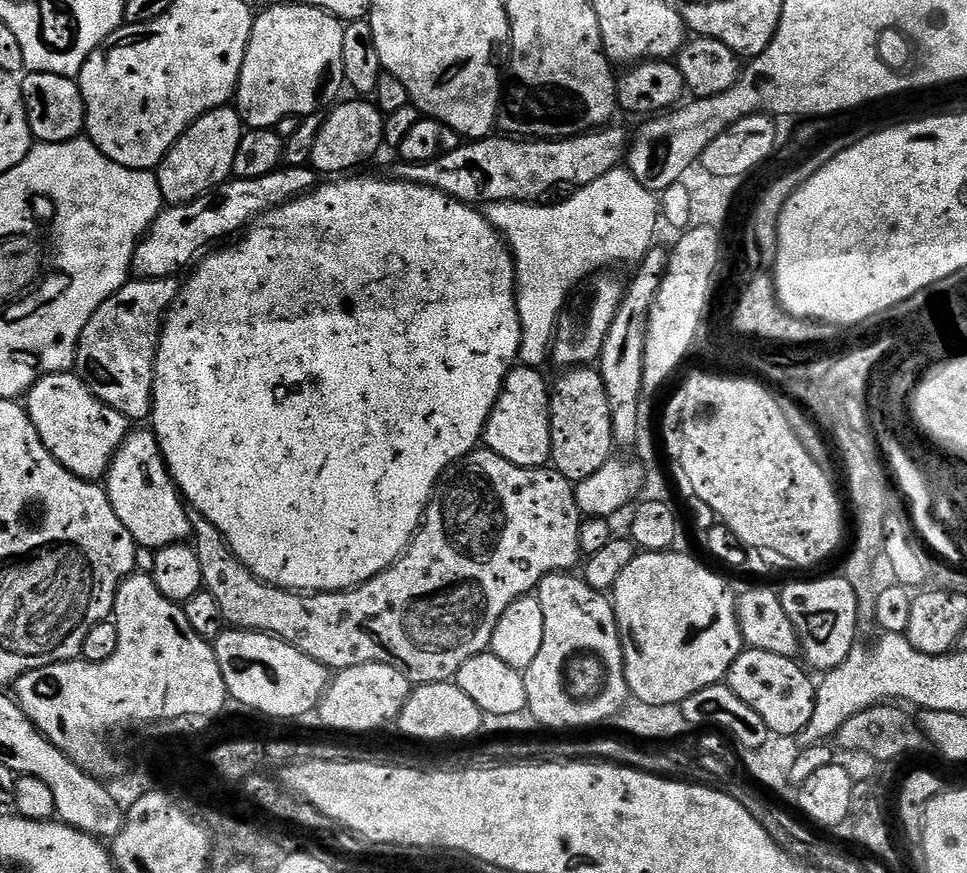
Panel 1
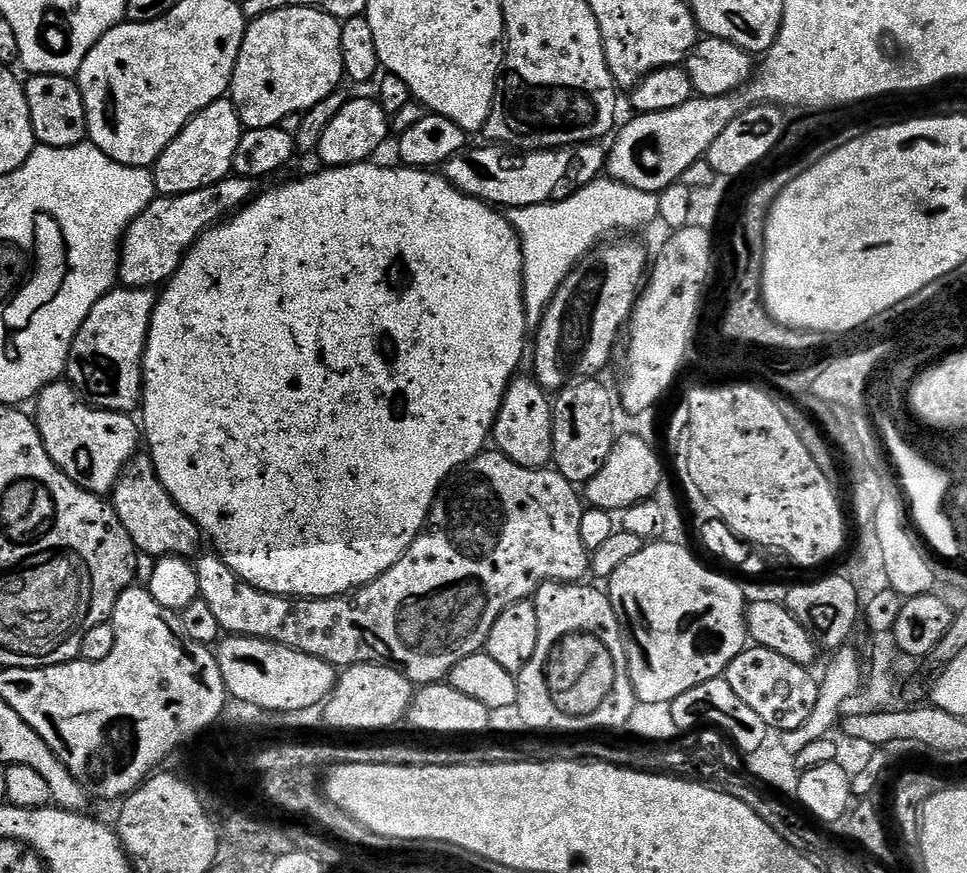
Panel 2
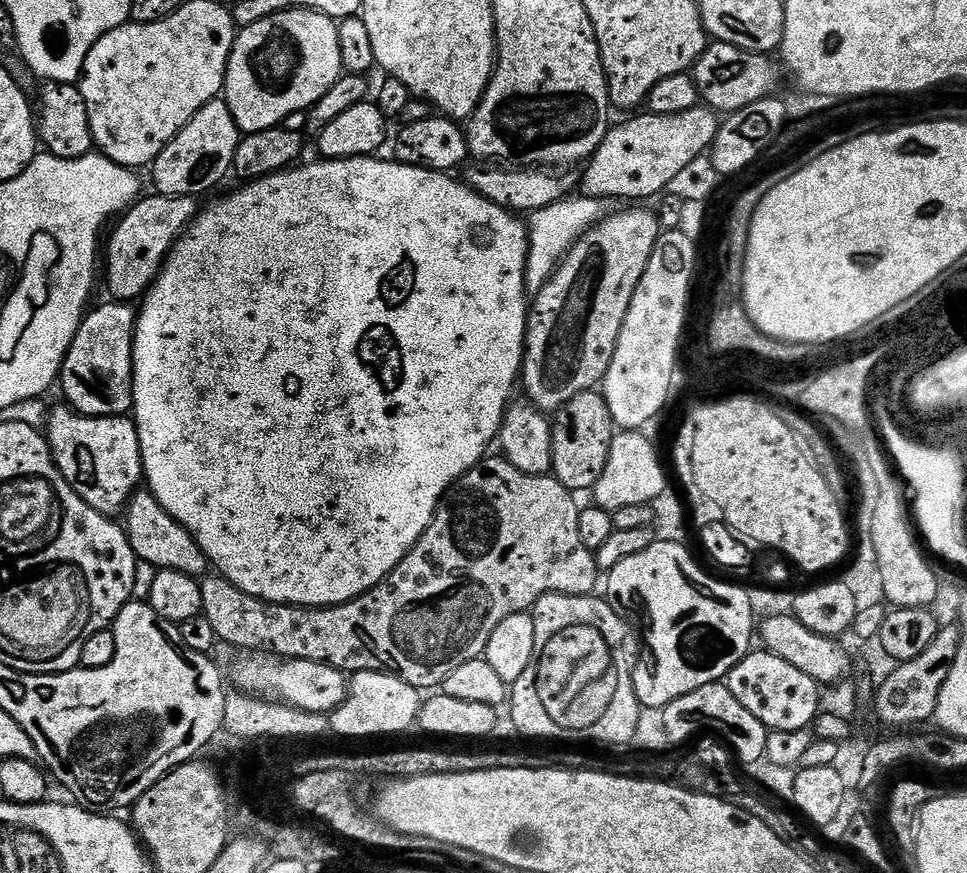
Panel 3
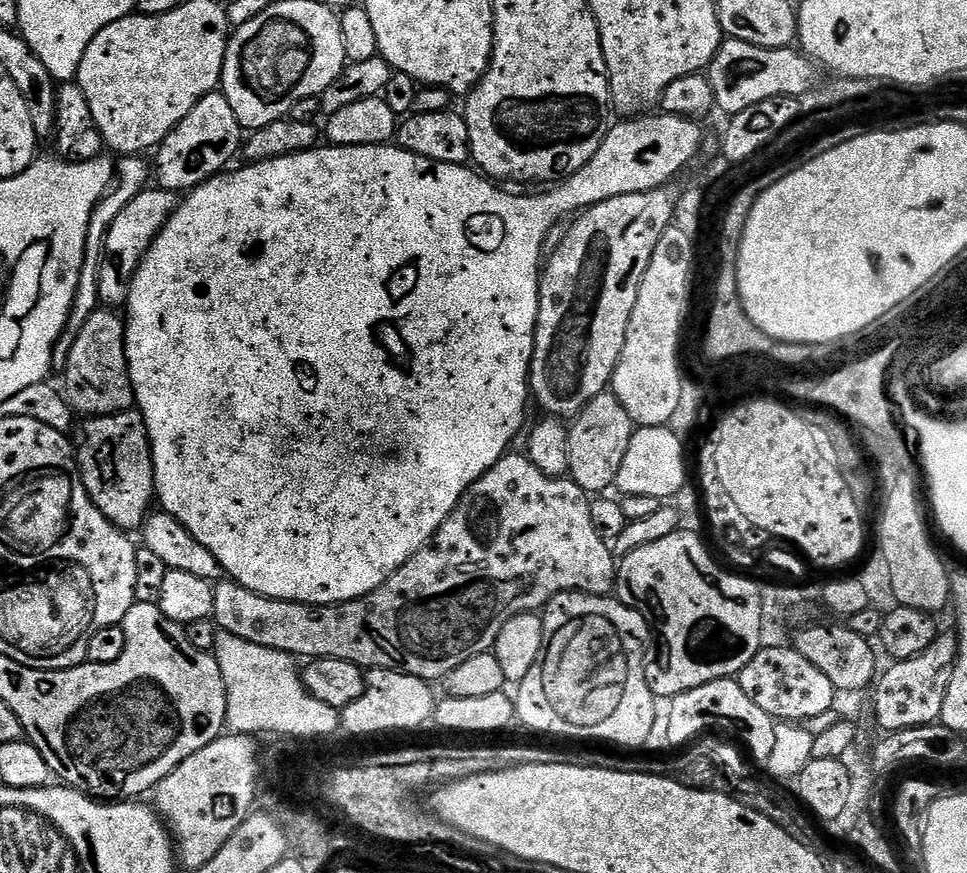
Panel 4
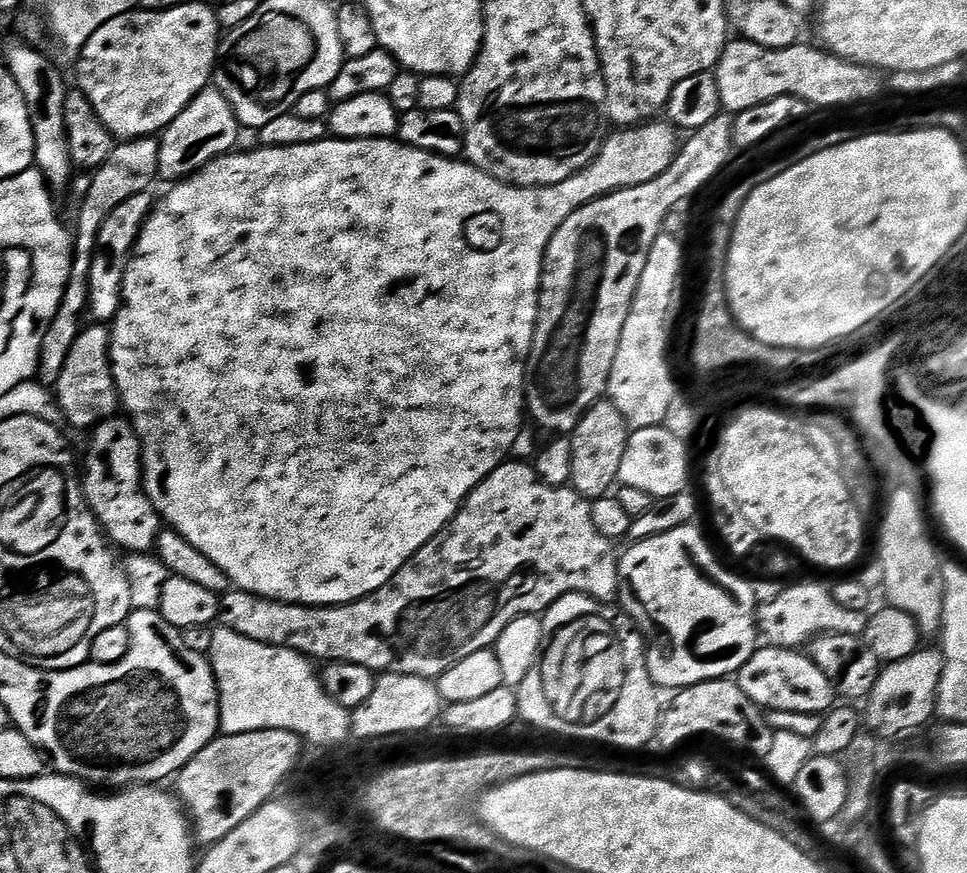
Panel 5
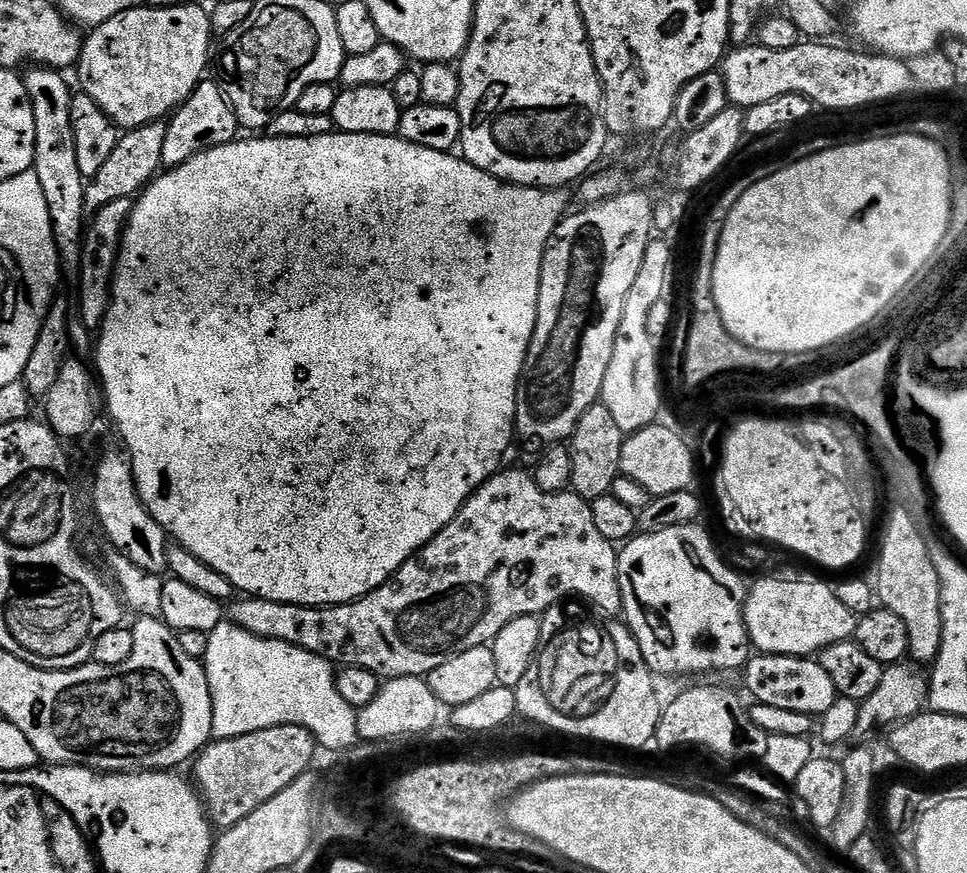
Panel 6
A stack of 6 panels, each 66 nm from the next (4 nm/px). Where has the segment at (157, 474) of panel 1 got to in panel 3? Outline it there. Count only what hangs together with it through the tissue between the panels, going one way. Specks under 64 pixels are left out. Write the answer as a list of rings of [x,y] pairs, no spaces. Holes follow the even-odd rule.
[[[151,490],[137,491],[128,501],[126,509],[126,531],[128,541],[134,550],[137,561],[153,564],[153,569],[176,569],[187,576],[203,577],[209,571],[208,555],[198,546],[198,542],[187,530],[160,505],[158,498]]]

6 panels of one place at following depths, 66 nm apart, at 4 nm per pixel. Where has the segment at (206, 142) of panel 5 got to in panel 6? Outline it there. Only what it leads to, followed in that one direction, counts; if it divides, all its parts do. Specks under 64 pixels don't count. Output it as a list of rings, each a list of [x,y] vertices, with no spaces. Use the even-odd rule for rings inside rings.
[[[205,78],[168,120],[166,142],[162,146],[162,165],[165,169],[176,168],[182,162],[214,146],[229,144],[230,141],[237,139],[237,136],[238,121],[232,103],[228,101],[215,79]]]

